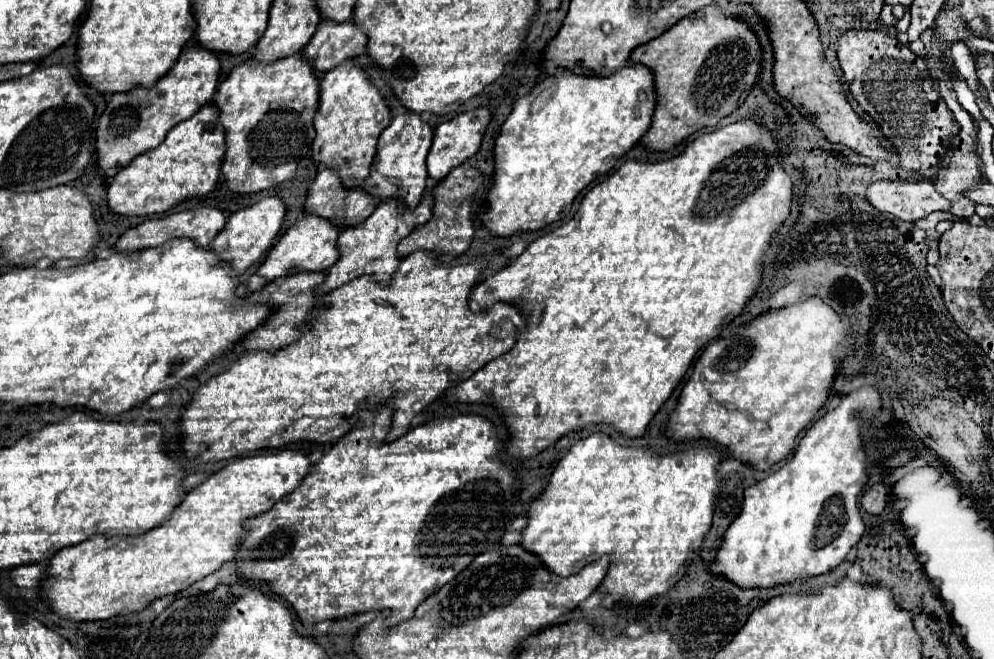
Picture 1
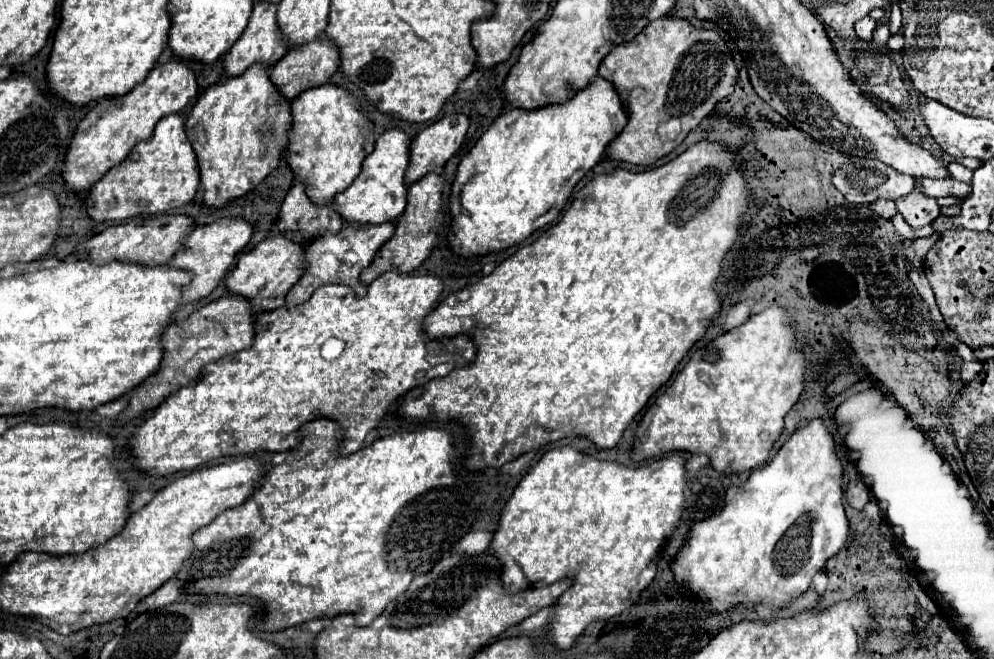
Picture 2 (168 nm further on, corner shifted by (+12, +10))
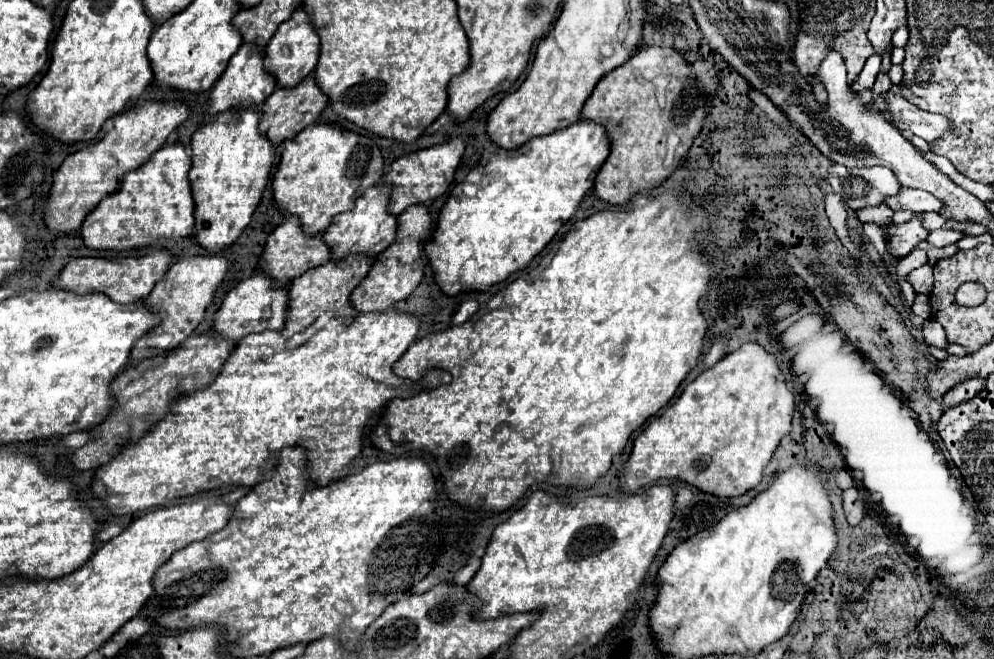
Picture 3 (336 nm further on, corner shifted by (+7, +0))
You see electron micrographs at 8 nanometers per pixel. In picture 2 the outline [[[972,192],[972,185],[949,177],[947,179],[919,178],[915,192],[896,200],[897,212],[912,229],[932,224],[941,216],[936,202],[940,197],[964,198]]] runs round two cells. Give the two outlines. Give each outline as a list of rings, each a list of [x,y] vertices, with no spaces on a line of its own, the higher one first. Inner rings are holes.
[[[949,177],[947,179],[919,178],[917,180],[919,192],[928,197],[939,199],[940,197],[964,198],[972,192],[972,185]]]
[[[918,184],[915,186],[915,192],[897,199],[895,204],[897,212],[902,214],[906,223],[914,230],[932,224],[934,219],[941,216],[936,199],[919,192]]]

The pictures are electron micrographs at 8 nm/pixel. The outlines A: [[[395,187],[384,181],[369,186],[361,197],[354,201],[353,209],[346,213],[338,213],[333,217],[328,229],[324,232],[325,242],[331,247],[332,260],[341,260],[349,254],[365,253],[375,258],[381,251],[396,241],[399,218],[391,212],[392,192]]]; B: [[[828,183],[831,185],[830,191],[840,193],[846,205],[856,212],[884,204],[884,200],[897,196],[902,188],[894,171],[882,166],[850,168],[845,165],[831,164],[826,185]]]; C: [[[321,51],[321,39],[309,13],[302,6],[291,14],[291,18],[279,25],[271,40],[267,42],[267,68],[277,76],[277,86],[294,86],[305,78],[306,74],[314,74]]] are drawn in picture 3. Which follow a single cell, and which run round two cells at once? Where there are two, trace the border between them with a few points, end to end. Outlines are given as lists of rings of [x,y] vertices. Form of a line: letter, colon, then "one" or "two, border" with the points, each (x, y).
A: one
B: one
C: one

